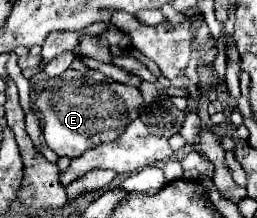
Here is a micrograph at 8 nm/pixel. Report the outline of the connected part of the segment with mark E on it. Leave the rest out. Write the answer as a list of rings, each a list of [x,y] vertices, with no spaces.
[[[74,69],[50,79],[50,87],[36,97],[46,145],[60,157],[80,157],[86,149],[92,149],[102,141],[116,141],[138,117],[140,105],[142,97],[138,87],[112,81],[98,71],[82,75]]]

